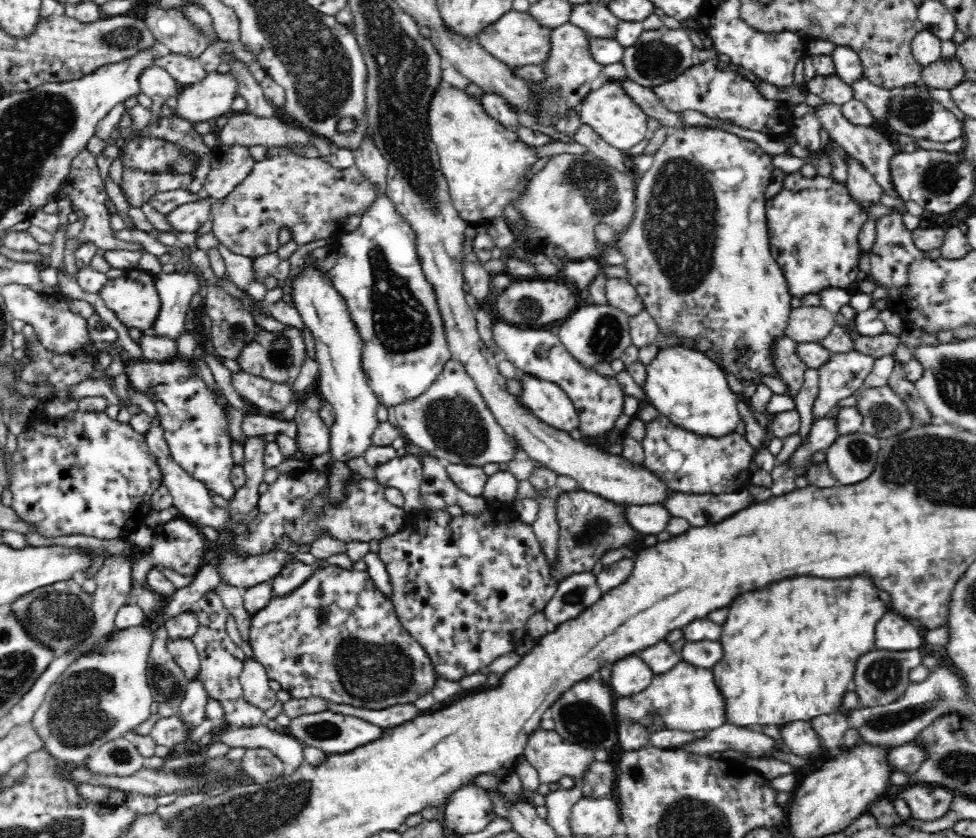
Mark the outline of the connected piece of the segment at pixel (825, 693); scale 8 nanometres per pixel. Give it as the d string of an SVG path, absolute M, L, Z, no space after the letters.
M794 576L784 578L780 582L774 582L761 590L749 591L740 594L728 607L727 620L722 625L721 637L723 657L722 660L711 669L718 689L726 697L726 719L732 724L744 727L758 726L782 726L784 722L792 720L808 720L841 709L843 699L848 693L848 683L853 680L857 662L862 655L875 649L875 634L878 622L887 614L886 603L880 600L880 590L874 586L874 582L868 576L854 576L854 578L814 578L814 576Z

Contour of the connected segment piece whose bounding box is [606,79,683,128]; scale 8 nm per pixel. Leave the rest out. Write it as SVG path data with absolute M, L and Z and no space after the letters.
M632 80L608 81L606 84L619 84L628 98L634 100L649 117L657 119L668 127L683 128L679 114L667 113L653 92L653 88L642 86Z

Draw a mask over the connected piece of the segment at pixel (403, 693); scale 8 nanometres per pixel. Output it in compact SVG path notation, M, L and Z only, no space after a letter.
M327 565L324 568L316 570L311 574L297 590L288 595L280 595L273 598L260 612L253 615L250 626L250 639L254 656L260 664L264 665L268 678L276 680L282 687L281 690L286 690L292 699L296 698L299 701L307 701L308 698L320 698L327 705L332 704L348 704L352 707L364 708L368 710L384 710L396 704L413 704L420 696L424 696L432 692L436 678L440 674L435 669L433 659L422 648L422 645L402 627L402 624L397 618L390 598L386 597L374 580L372 573L360 572L360 570L344 570L340 566Z

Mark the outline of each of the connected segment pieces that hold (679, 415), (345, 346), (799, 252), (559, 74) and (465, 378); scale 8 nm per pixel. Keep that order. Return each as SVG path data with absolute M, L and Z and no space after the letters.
M688 345L659 347L656 358L646 365L642 388L647 402L654 405L659 414L698 434L730 434L742 419L736 407L738 399L728 386L723 369L710 356Z
M306 265L291 280L292 303L297 308L305 326L315 341L315 360L319 366L316 377L318 390L323 400L331 404L334 422L328 428L330 440L328 450L334 462L348 462L352 458L365 456L373 444L373 432L378 426L376 417L379 400L366 382L360 365L358 333L346 314L343 298L327 284L325 274Z
M800 170L794 171L784 179L782 190L767 199L766 211L773 257L783 270L792 298L824 288L846 289L856 281L862 254L858 232L870 217L852 199L846 185L832 177L806 178Z
M569 22L550 29L550 46L547 47L546 58L539 65L544 78L527 81L531 92L531 110L528 114L534 117L536 124L562 128L568 122L568 112L576 110L580 113L584 98L591 92L591 83L600 76L603 69L590 56L586 35L585 31Z
M448 360L444 364L442 372L438 374L424 394L396 405L394 410L398 422L397 426L407 434L407 438L420 448L433 452L436 458L446 463L482 467L488 462L494 462L494 464L501 464L505 467L510 460L514 460L518 452L514 440L511 440L502 426L498 424L473 378L458 360Z

